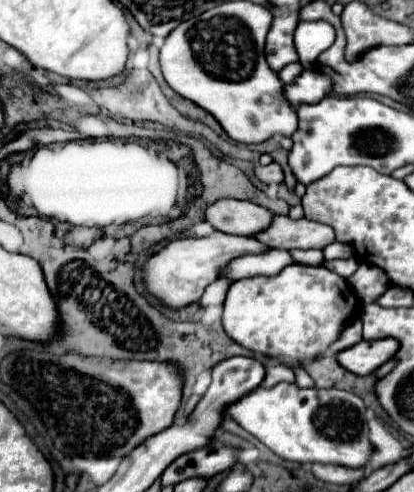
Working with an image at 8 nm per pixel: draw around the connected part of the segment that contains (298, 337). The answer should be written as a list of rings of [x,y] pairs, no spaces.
[[[290,264],[276,276],[254,276],[230,286],[224,302],[224,332],[240,346],[272,358],[316,360],[340,338],[360,302],[346,280],[324,266]]]

